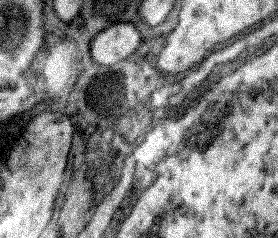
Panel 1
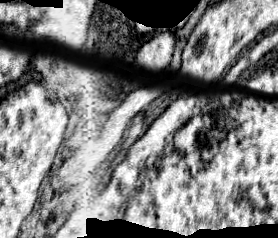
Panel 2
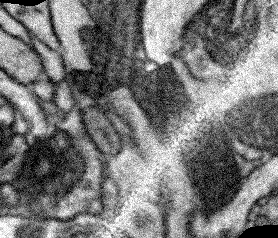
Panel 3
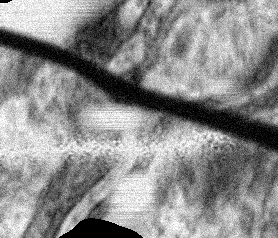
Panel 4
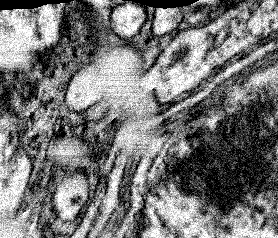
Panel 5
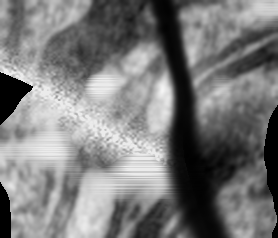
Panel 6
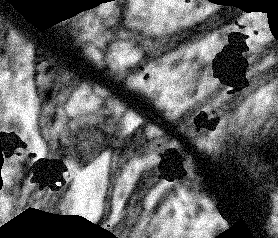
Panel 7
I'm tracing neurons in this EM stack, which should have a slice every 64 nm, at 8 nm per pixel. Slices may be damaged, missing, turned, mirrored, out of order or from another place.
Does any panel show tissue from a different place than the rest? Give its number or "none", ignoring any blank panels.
3

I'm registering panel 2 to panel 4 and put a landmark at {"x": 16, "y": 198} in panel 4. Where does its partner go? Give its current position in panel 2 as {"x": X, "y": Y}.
{"x": 6, "y": 202}

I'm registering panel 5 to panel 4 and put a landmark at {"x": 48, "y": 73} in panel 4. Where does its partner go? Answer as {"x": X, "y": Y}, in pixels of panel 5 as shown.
{"x": 37, "y": 110}

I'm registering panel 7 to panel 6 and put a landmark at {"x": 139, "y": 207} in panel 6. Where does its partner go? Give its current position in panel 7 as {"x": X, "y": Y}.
{"x": 125, "y": 183}

